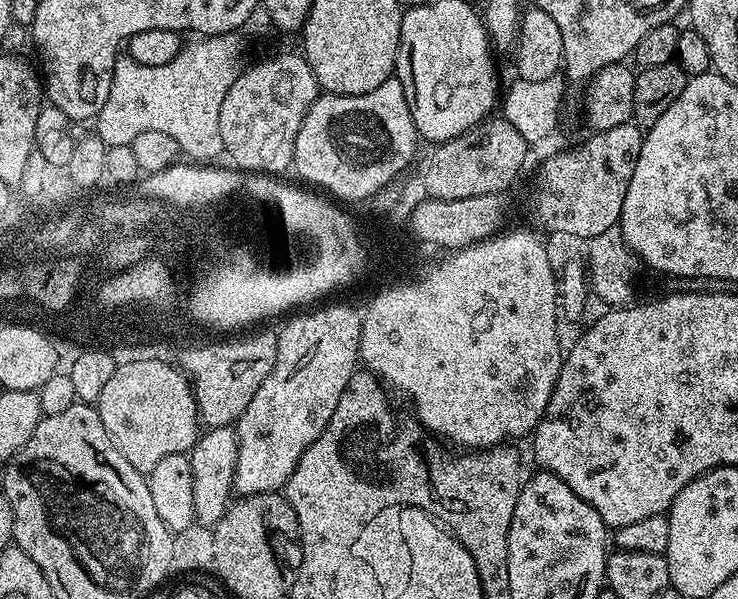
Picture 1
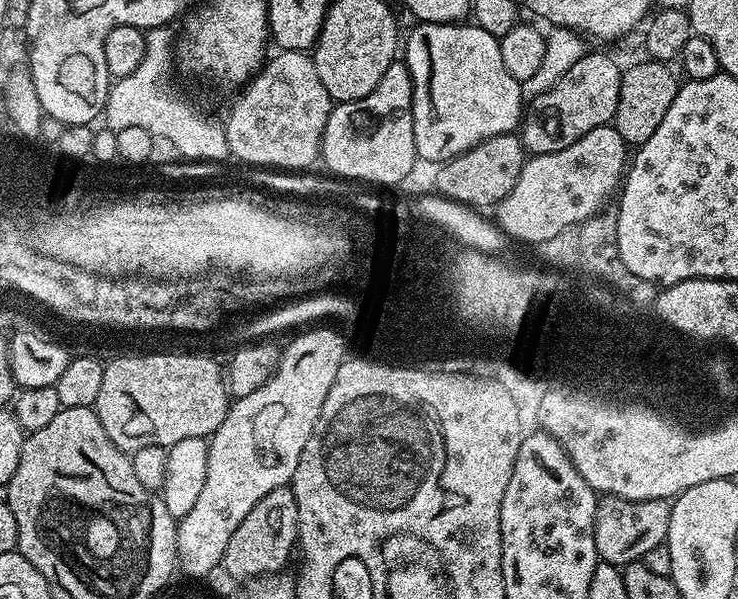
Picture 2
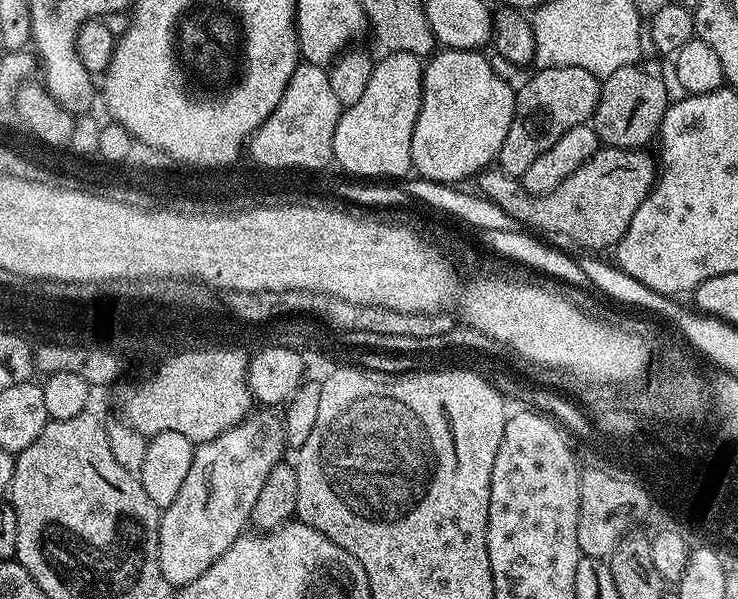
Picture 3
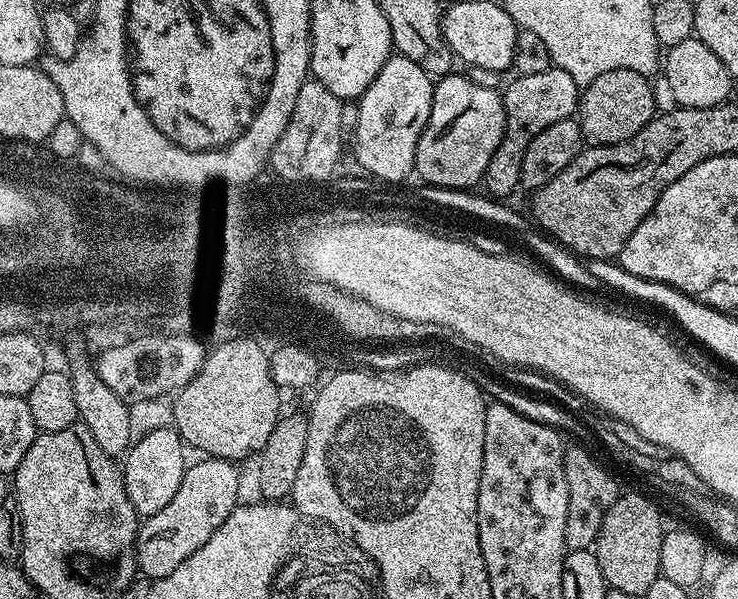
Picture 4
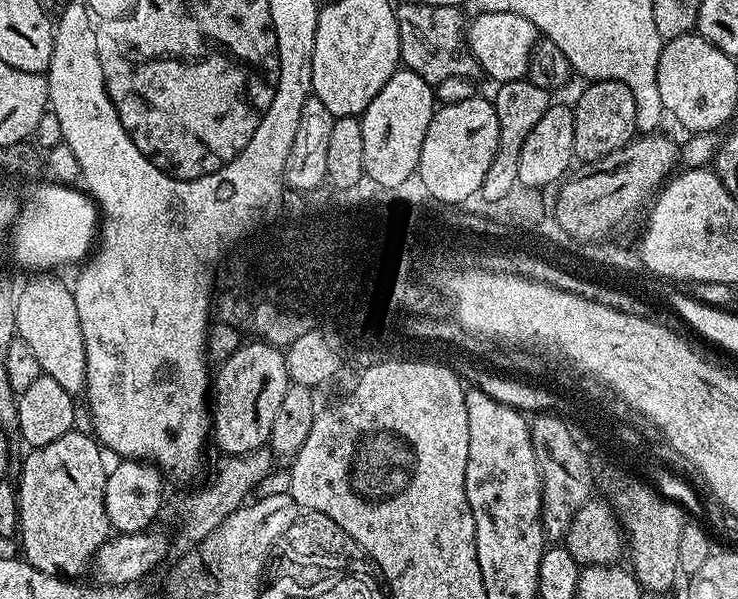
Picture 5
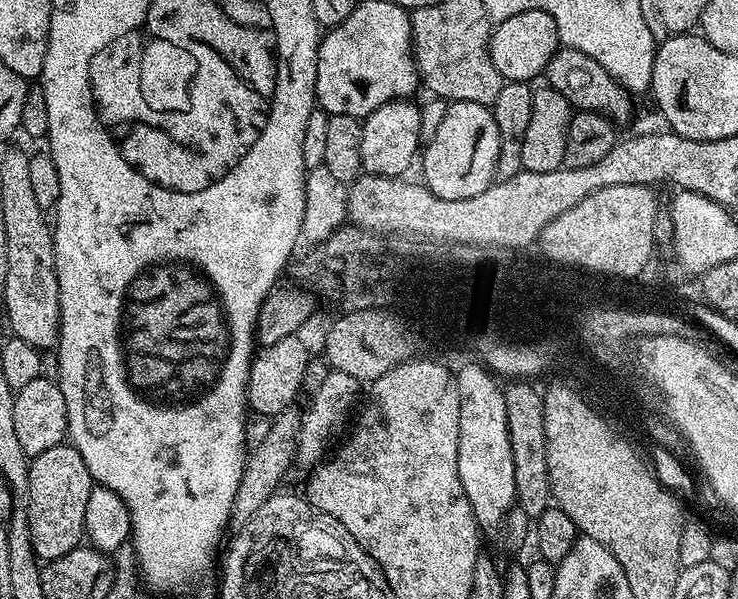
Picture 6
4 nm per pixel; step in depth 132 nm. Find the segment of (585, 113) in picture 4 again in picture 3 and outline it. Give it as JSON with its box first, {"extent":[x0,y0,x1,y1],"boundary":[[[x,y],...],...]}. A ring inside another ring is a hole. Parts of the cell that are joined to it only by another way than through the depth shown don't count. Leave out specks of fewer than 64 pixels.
{"extent":[590,64,670,148],"boundary":[[[636,64],[622,66],[603,77],[600,97],[590,121],[601,145],[610,148],[644,148],[657,139],[670,103],[668,88],[660,76]]]}

